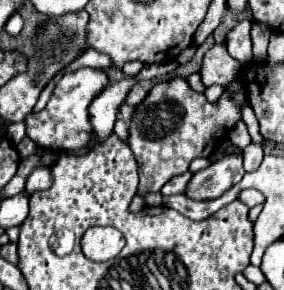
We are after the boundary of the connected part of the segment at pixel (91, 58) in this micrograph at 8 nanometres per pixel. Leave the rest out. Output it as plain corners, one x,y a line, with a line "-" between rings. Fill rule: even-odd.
89,48
89,50
85,50
73,64
69,64
67,68
65,68
65,72
69,72
69,70
77,70
77,68
81,68
81,66
91,66
91,68
111,68
113,66
113,62
107,58
107,54
99,54
97,50
93,50
93,48

